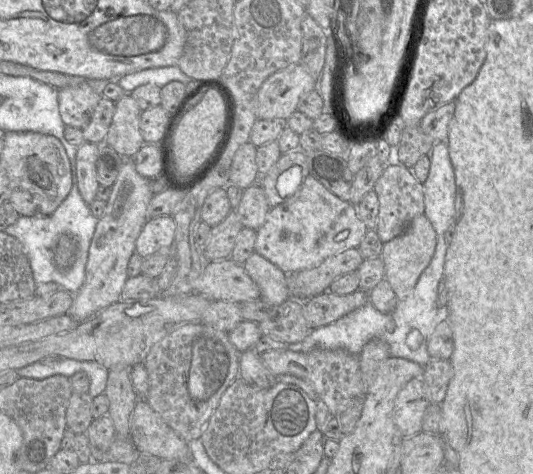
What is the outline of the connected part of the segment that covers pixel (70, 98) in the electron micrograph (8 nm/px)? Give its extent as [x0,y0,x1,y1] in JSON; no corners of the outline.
[58,84,102,129]

